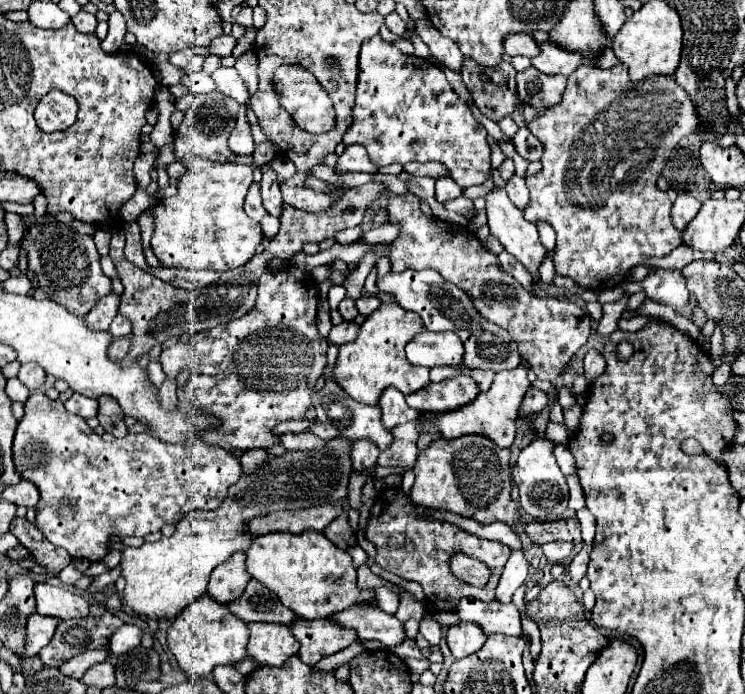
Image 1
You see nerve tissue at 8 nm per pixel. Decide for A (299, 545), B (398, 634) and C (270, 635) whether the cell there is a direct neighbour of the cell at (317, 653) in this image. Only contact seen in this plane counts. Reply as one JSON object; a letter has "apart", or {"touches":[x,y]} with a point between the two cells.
{"A":{"touches":[313,619]},"B":{"touches":[344,626]},"C":{"touches":[295,638]}}

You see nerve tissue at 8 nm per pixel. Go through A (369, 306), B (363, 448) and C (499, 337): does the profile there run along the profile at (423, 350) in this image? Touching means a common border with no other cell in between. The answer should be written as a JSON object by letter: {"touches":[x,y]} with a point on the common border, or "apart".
{"A":"apart","B":"apart","C":{"touches":[464,352]}}

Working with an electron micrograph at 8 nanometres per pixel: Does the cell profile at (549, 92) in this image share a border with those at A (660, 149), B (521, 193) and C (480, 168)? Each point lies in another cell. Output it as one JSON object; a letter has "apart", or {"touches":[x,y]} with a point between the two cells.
{"A":{"touches":[561,95]},"B":"apart","C":"apart"}

